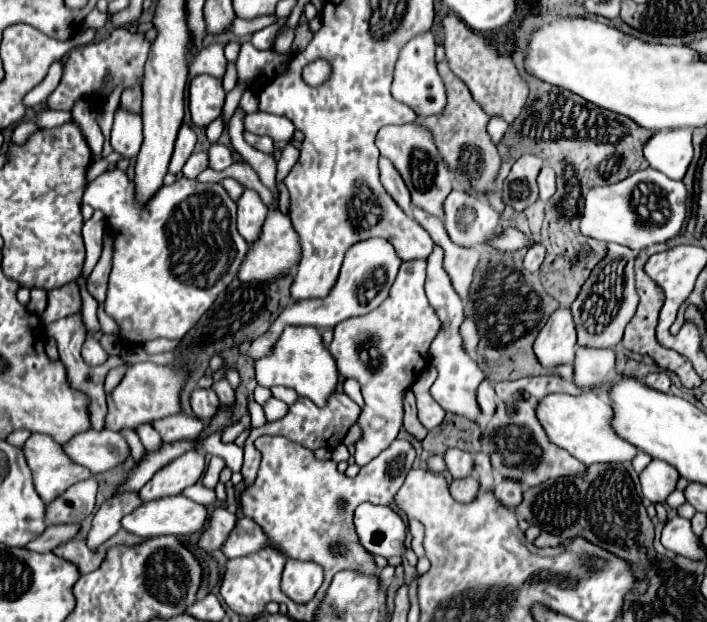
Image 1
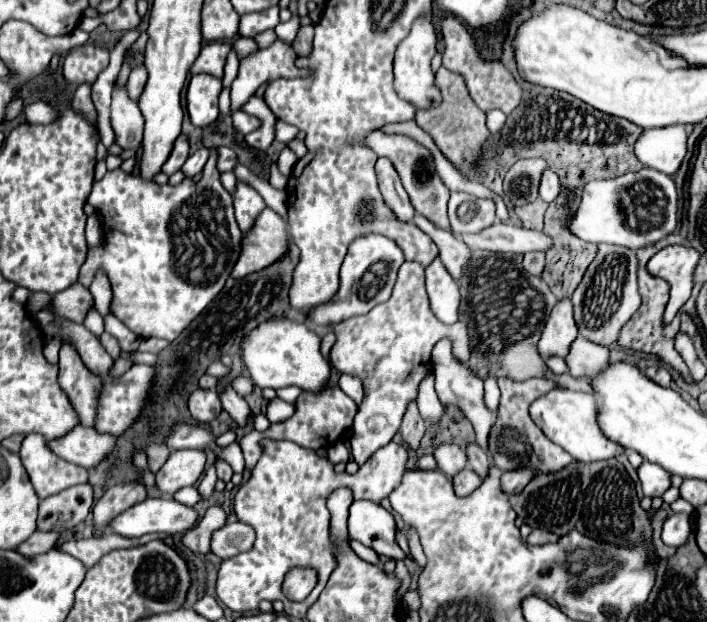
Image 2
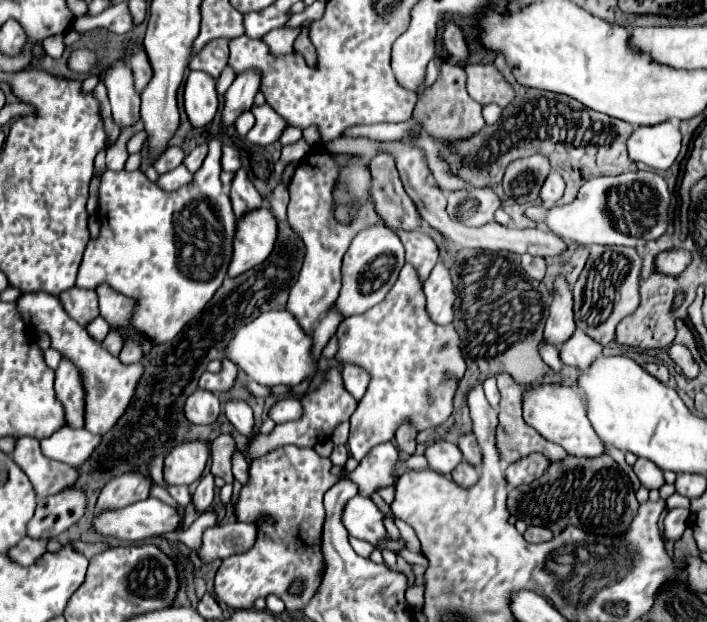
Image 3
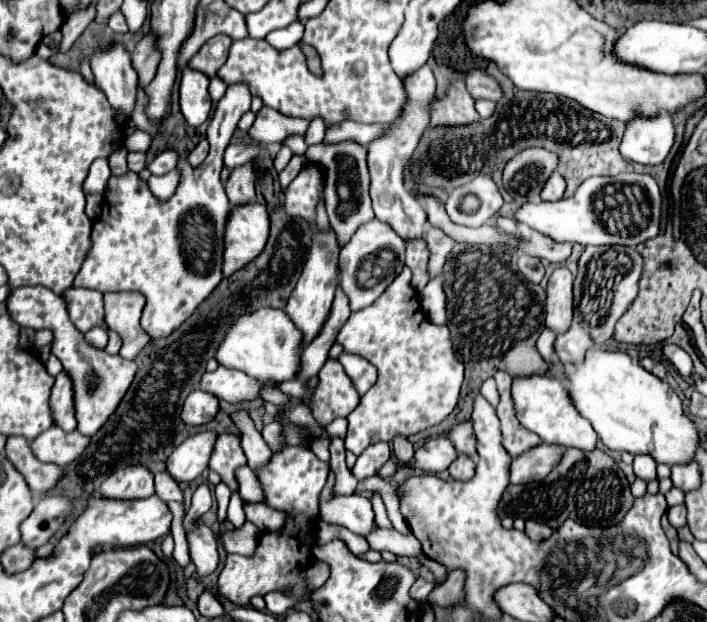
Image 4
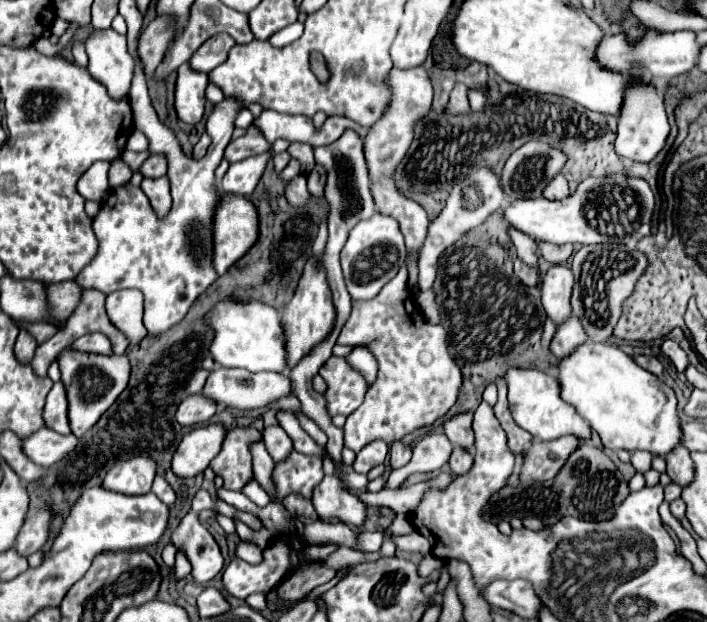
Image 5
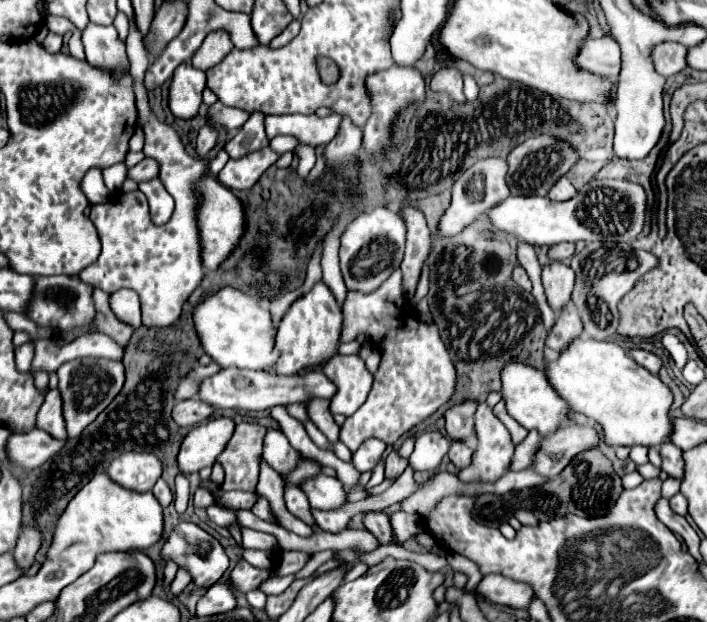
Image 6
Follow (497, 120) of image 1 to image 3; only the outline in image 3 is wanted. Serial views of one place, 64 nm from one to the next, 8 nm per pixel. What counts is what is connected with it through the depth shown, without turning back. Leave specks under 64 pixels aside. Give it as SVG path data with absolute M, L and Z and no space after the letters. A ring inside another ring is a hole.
M486 104L486 106L482 106L482 116L484 116L484 120L486 120L488 124L494 124L494 122L500 118L500 112L502 112L502 108L496 106L496 104Z

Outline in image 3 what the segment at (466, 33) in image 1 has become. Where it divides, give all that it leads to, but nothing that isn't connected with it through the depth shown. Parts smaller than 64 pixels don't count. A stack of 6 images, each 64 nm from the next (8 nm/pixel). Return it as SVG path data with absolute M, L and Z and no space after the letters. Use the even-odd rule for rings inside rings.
M448 24L444 30L444 46L450 52L450 64L460 64L468 58L468 50L466 50L466 40L462 30L456 24ZM464 66L466 76L468 76L468 94L478 102L478 104L510 104L514 90L512 86L504 80L504 76L494 68L494 66Z

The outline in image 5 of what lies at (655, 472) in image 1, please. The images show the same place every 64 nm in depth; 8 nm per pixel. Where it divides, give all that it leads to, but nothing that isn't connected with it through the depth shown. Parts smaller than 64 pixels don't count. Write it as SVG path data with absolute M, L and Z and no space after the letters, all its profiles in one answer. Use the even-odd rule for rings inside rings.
M636 450L632 452L632 464L638 472L646 472L650 468L650 462L652 462L652 454L650 452L644 452L644 450Z

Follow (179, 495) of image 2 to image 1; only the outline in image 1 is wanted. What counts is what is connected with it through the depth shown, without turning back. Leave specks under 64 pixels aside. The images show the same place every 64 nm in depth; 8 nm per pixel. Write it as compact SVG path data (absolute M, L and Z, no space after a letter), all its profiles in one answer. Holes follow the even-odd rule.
M194 484L192 488L186 488L186 490L182 490L182 494L184 494L186 498L190 498L192 502L206 504L206 506L214 506L214 502L216 502L216 494L214 494L214 490L210 490L210 488L204 488L202 484Z

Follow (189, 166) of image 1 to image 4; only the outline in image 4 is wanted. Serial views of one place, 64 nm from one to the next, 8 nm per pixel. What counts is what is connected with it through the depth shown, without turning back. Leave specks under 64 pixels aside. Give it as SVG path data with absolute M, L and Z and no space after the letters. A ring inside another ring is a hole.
M204 138L204 140L200 140L200 142L198 142L198 146L190 152L188 162L190 162L192 166L196 166L196 164L200 164L200 162L206 158L206 154L208 154L208 140Z

